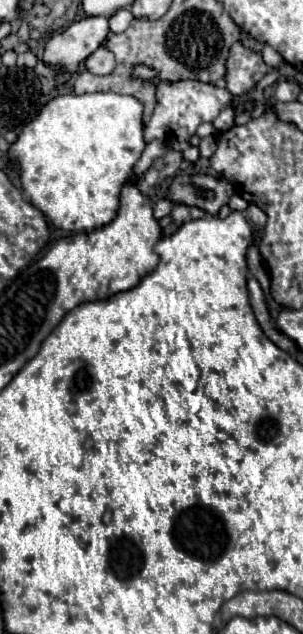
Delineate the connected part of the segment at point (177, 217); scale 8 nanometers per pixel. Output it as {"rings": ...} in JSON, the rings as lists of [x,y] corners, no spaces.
{"rings":[[[179,204],[179,206],[175,206],[175,208],[171,210],[171,218],[173,218],[173,222],[175,222],[177,226],[181,226],[181,224],[185,224],[185,222],[189,222],[189,220],[195,220],[195,218],[203,218],[203,216],[209,216],[209,214],[205,214],[205,212],[199,210],[199,208],[189,208],[189,206],[185,206],[185,204]]]}

